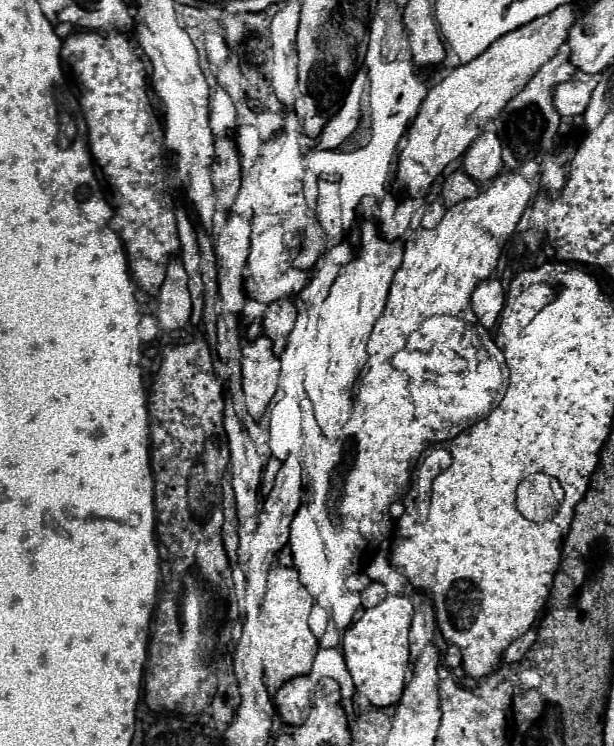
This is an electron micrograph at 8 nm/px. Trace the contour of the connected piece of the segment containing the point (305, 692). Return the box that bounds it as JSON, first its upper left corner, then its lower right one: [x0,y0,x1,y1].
[276,675,312,725]

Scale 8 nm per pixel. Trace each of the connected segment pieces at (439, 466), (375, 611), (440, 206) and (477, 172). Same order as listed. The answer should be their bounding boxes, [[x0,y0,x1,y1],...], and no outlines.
[[418,451,452,517],[342,595,412,707],[422,197,446,227],[464,129,502,179]]

